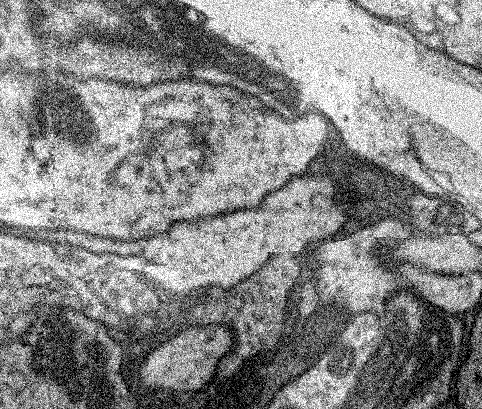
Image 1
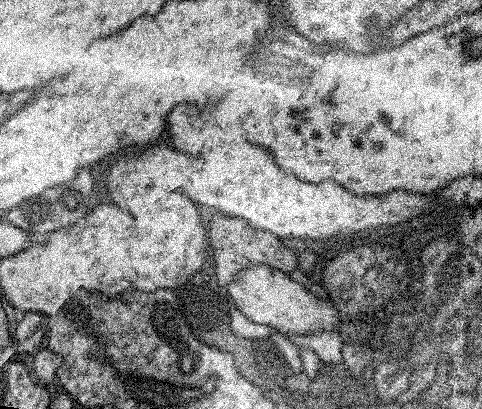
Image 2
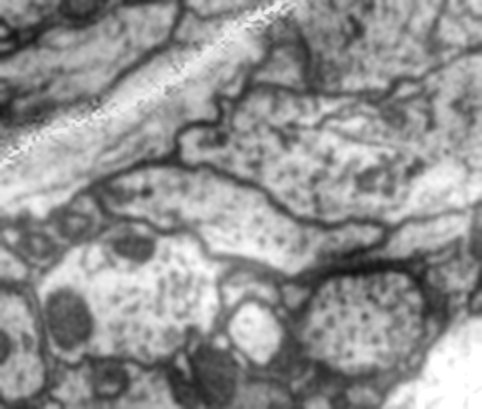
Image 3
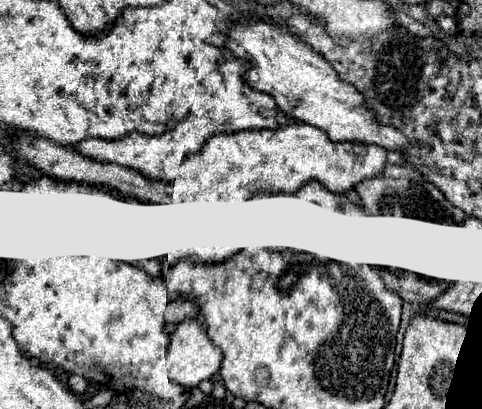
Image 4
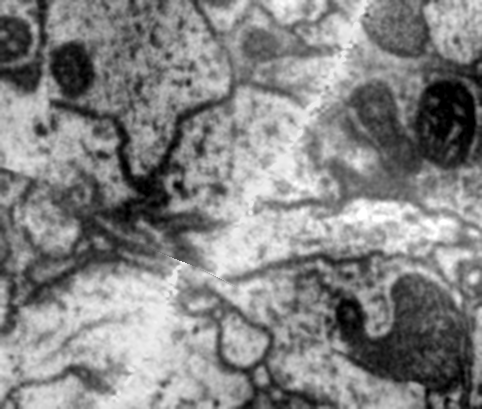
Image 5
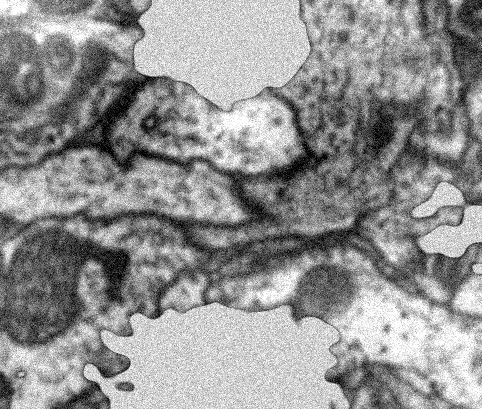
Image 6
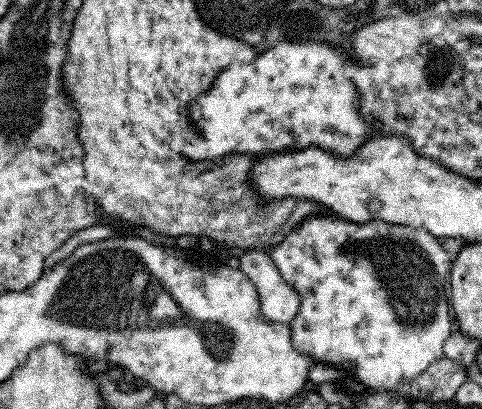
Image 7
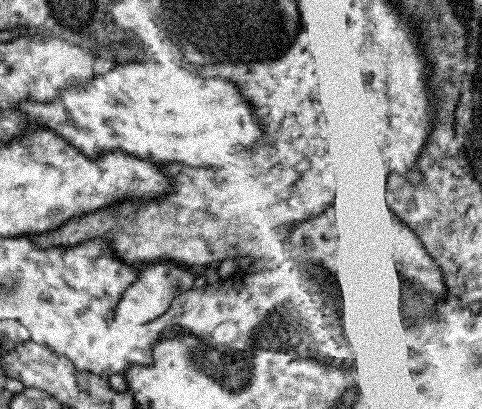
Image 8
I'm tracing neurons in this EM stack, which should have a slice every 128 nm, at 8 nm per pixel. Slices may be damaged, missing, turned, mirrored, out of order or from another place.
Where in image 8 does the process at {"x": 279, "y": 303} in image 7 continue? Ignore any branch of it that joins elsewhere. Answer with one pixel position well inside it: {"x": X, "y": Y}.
{"x": 147, "y": 300}

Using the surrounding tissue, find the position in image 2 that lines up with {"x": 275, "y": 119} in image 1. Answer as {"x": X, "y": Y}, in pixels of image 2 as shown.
{"x": 231, "y": 118}

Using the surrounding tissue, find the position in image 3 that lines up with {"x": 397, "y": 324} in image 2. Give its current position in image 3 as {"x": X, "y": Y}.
{"x": 403, "y": 364}

